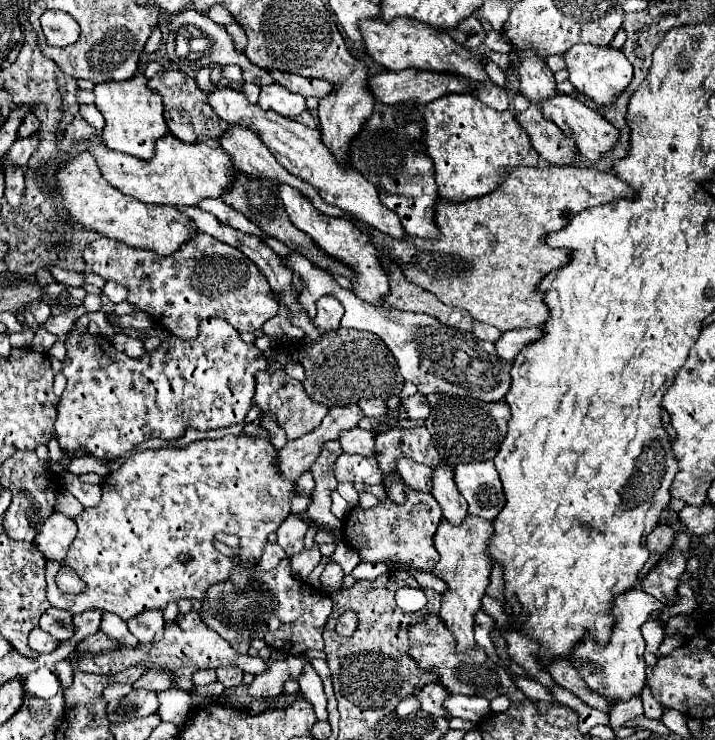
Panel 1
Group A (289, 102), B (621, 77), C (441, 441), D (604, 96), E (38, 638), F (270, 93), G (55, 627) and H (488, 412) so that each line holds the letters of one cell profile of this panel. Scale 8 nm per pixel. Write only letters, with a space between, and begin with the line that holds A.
A F
B D
C H
E
G

